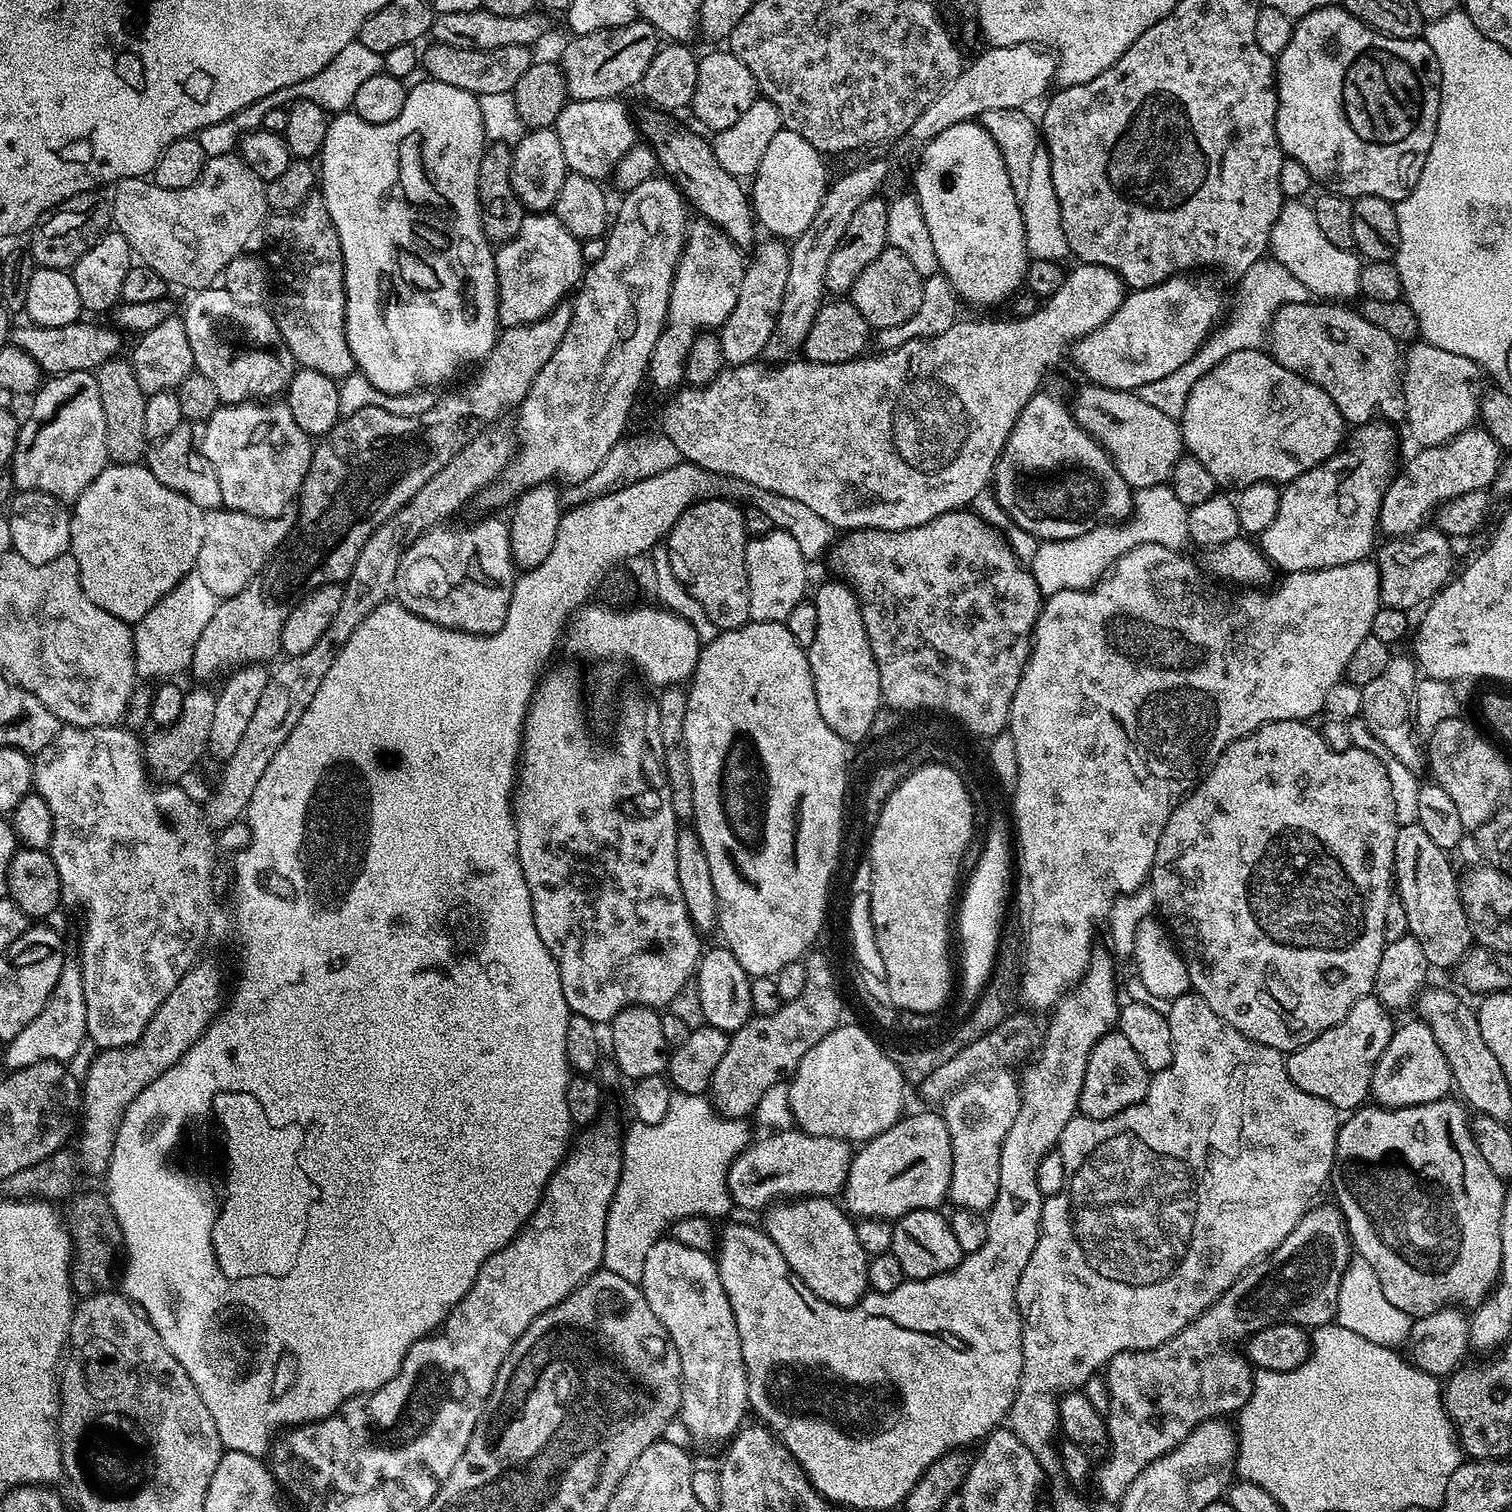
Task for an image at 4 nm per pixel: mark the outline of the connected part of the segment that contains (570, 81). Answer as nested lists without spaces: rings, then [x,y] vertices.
[[[639,18],[626,26],[614,26],[581,36],[573,35],[571,39],[572,41],[565,46],[564,53],[558,57],[558,63],[564,71],[568,95],[574,100],[615,100],[623,97],[623,92],[635,89],[639,85],[641,78],[646,74],[646,66],[650,66],[656,49],[662,44],[662,37],[654,30],[654,26]]]

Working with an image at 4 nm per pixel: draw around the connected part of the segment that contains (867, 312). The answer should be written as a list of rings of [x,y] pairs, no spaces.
[[[886,247],[862,274],[858,274],[858,282],[854,282],[850,299],[854,306],[858,306],[858,314],[866,318],[869,329],[879,330],[890,326],[902,326],[906,318],[912,317],[914,310],[918,310],[922,302],[922,286],[925,277],[914,270],[914,266],[907,260],[902,250]]]

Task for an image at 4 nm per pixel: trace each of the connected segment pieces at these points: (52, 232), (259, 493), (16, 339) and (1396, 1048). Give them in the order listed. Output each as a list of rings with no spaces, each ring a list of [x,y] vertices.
[[[95,191],[83,192],[71,196],[41,218],[32,227],[26,248],[39,267],[70,270],[76,265],[78,258],[82,258],[82,254],[86,254],[86,250],[90,250],[90,246],[94,246],[94,242],[98,242],[98,238],[102,238],[112,227],[111,203],[105,197],[103,200]]]
[[[249,402],[246,404],[221,404],[202,428],[202,447],[214,474],[218,474],[218,487],[222,490],[223,507],[254,514],[258,518],[274,518],[285,515],[288,503],[295,501],[300,487],[310,470],[313,441],[304,433],[302,426],[294,422],[284,402]]]
[[[31,322],[25,323],[25,328],[20,328],[11,333],[10,340],[13,345],[21,348],[30,358],[34,358],[36,365],[40,367],[41,373],[44,374],[63,374],[65,372],[87,372],[95,370],[101,364],[105,364],[117,355],[120,348],[121,333],[115,327],[103,328],[100,324],[84,324],[77,322],[70,326],[38,326]]]
[[[1413,1018],[1409,1024],[1401,1028],[1399,1025],[1393,1031],[1382,1058],[1378,1058],[1372,1075],[1370,1096],[1381,1108],[1405,1108],[1438,1102],[1445,1099],[1453,1088],[1452,1071],[1446,1062],[1446,1054],[1442,1054],[1430,1026],[1419,1018]]]

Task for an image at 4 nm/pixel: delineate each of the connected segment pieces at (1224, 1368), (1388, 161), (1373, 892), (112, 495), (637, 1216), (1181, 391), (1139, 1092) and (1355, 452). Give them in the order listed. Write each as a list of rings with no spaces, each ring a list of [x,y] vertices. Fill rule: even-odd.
[[[1332,1202],[1321,1208],[1313,1206],[1300,1219],[1298,1226],[1286,1234],[1286,1242],[1282,1242],[1282,1246],[1247,1268],[1203,1314],[1186,1325],[1177,1336],[1162,1342],[1162,1346],[1157,1348],[1123,1352],[1108,1361],[1106,1420],[1110,1425],[1110,1455],[1099,1461],[1094,1472],[1094,1484],[1096,1480],[1101,1498],[1119,1502],[1130,1482],[1134,1482],[1134,1478],[1138,1478],[1138,1474],[1142,1474],[1150,1462],[1177,1448],[1203,1420],[1224,1418],[1229,1415],[1227,1412],[1239,1413],[1252,1393],[1254,1368],[1241,1353],[1240,1357],[1231,1348],[1232,1340],[1247,1341],[1258,1330],[1281,1322],[1299,1324],[1309,1329],[1333,1323],[1338,1306],[1338,1290],[1342,1286],[1348,1263],[1353,1258],[1354,1249],[1340,1209]]]
[[[1333,6],[1331,8],[1319,8],[1310,14],[1299,17],[1295,21],[1292,33],[1290,34],[1290,42],[1286,42],[1286,50],[1282,50],[1280,56],[1275,57],[1274,63],[1276,65],[1276,97],[1278,98],[1278,110],[1276,111],[1276,133],[1278,134],[1278,142],[1280,149],[1284,151],[1285,157],[1289,160],[1297,160],[1302,162],[1302,166],[1306,166],[1306,170],[1310,170],[1313,181],[1317,185],[1325,184],[1325,189],[1331,190],[1333,193],[1349,198],[1358,196],[1377,196],[1378,198],[1386,198],[1393,202],[1405,200],[1407,196],[1412,193],[1414,186],[1418,182],[1418,174],[1422,174],[1422,166],[1426,166],[1426,154],[1430,154],[1430,146],[1434,142],[1434,134],[1438,126],[1438,114],[1440,113],[1440,77],[1438,75],[1438,65],[1436,62],[1436,55],[1434,50],[1430,50],[1430,46],[1422,38],[1413,38],[1410,40],[1403,40],[1402,38],[1394,38],[1393,36],[1385,36],[1383,32],[1378,32],[1374,28],[1363,24],[1358,18],[1354,18],[1354,14],[1350,14],[1343,6]],[[1388,63],[1393,64],[1392,69],[1388,69]],[[1392,79],[1396,84],[1384,84],[1384,80]]]
[[[1303,720],[1270,722],[1249,736],[1235,740],[1218,758],[1218,762],[1214,762],[1204,779],[1180,801],[1179,806],[1173,808],[1170,822],[1166,822],[1166,830],[1162,830],[1150,877],[1152,896],[1160,907],[1159,915],[1186,962],[1191,991],[1203,998],[1206,1006],[1210,1006],[1222,1022],[1234,1026],[1234,1030],[1241,1032],[1246,1039],[1285,1054],[1314,1042],[1318,1034],[1342,1022],[1342,1018],[1350,1014],[1350,1006],[1375,989],[1378,962],[1385,946],[1386,902],[1394,898],[1394,842],[1398,806],[1390,790],[1386,767],[1366,750],[1345,746],[1339,752],[1331,748],[1312,726]]]
[[[109,463],[108,467],[102,470],[102,474],[98,474],[98,478],[94,478],[94,482],[90,482],[90,486],[86,486],[84,493],[71,505],[70,511],[72,513],[70,554],[78,562],[82,590],[86,594],[86,598],[90,598],[90,602],[94,602],[94,606],[102,606],[102,610],[106,610],[106,614],[114,614],[114,618],[135,625],[136,621],[142,619],[150,610],[154,610],[154,606],[158,606],[158,602],[162,602],[162,598],[166,598],[166,594],[170,594],[170,590],[174,590],[174,586],[178,586],[178,582],[182,582],[182,578],[186,578],[188,572],[195,569],[198,550],[202,550],[205,509],[194,506],[194,502],[190,502],[190,498],[170,490],[170,486],[162,486],[162,482],[158,482],[158,478],[154,478],[154,474],[150,474],[150,470],[143,463]]]
[[[685,1092],[673,1093],[666,1117],[662,1118],[661,1122],[630,1124],[631,1127],[628,1132],[626,1130],[622,1142],[622,1174],[615,1190],[615,1198],[608,1208],[603,1263],[607,1271],[618,1274],[626,1281],[639,1283],[647,1251],[673,1224],[694,1216],[718,1220],[730,1210],[733,1211],[734,1205],[728,1188],[729,1166],[752,1142],[747,1124],[745,1119],[726,1119],[717,1115],[707,1097]]]
[[[1271,258],[1254,262],[1254,266],[1250,266],[1250,270],[1246,270],[1246,274],[1239,277],[1238,284],[1240,289],[1236,292],[1236,305],[1232,308],[1232,317],[1229,320],[1227,317],[1213,331],[1207,342],[1194,354],[1194,358],[1190,358],[1186,366],[1174,370],[1174,374],[1158,382],[1144,384],[1138,389],[1138,395],[1150,402],[1150,406],[1158,406],[1162,414],[1170,414],[1170,418],[1179,421],[1180,415],[1184,413],[1186,398],[1190,390],[1194,390],[1194,382],[1198,382],[1198,378],[1210,374],[1210,370],[1214,370],[1214,366],[1218,366],[1222,358],[1230,358],[1230,354],[1238,354],[1238,350],[1263,349],[1270,336],[1270,325],[1275,312],[1282,306],[1306,304],[1310,300],[1306,286],[1302,286],[1302,282],[1298,282],[1298,278],[1294,278],[1294,274],[1290,274],[1290,270],[1282,266],[1282,262]]]
[[[1118,1030],[1106,1033],[1090,1050],[1090,1062],[1086,1062],[1086,1078],[1082,1078],[1079,1115],[1095,1120],[1110,1118],[1146,1098],[1150,1074],[1142,1066],[1142,1058],[1130,1047],[1130,1042]]]
[[[1373,422],[1370,424],[1359,425],[1355,429],[1356,432],[1347,437],[1346,446],[1341,447],[1340,451],[1335,452],[1330,459],[1322,462],[1318,466],[1314,466],[1310,470],[1306,470],[1306,474],[1298,474],[1298,478],[1294,478],[1290,483],[1283,485],[1280,501],[1278,502],[1278,514],[1274,518],[1274,522],[1270,522],[1270,526],[1266,526],[1266,530],[1260,533],[1258,537],[1258,547],[1263,552],[1268,563],[1273,569],[1279,570],[1281,573],[1305,572],[1306,570],[1314,570],[1315,568],[1333,568],[1334,566],[1342,566],[1350,562],[1358,562],[1359,560],[1369,559],[1373,555],[1374,549],[1377,547],[1376,536],[1378,537],[1378,525],[1380,522],[1380,507],[1382,506],[1382,498],[1386,494],[1386,490],[1390,486],[1394,475],[1394,467],[1392,463],[1396,460],[1396,432],[1391,423]]]

